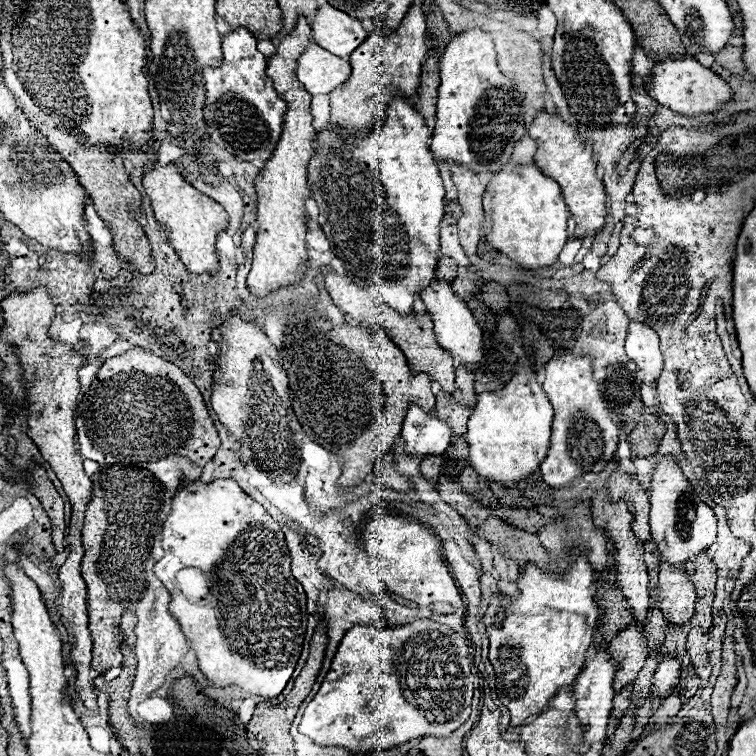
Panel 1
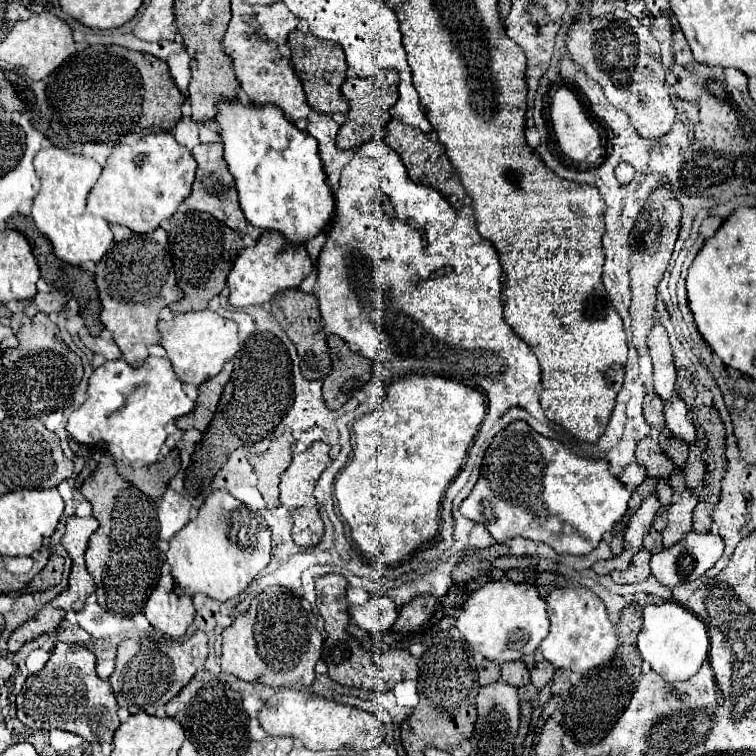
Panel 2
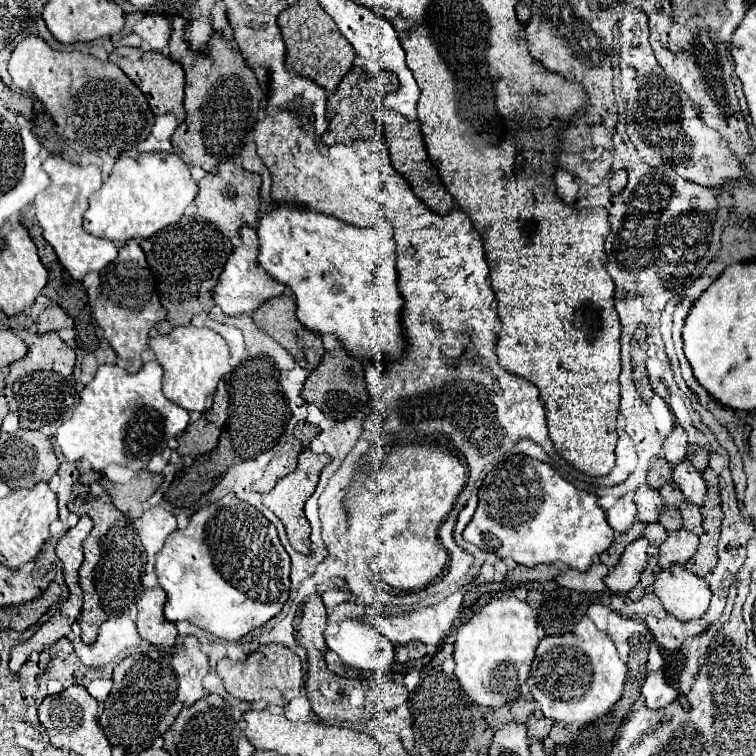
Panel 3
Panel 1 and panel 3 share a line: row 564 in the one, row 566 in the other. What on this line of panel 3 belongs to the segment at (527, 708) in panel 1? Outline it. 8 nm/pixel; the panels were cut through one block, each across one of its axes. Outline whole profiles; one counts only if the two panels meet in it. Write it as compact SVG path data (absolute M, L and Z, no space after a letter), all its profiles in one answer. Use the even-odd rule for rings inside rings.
M510 456L496 466L480 486L480 504L472 522L464 530L464 540L478 546L484 552L492 552L500 558L512 558L516 564L534 568L538 564L562 562L574 570L588 570L598 554L602 554L614 540L604 510L596 504L598 498L584 490L574 488L570 482L558 476L558 472L544 462L528 456Z

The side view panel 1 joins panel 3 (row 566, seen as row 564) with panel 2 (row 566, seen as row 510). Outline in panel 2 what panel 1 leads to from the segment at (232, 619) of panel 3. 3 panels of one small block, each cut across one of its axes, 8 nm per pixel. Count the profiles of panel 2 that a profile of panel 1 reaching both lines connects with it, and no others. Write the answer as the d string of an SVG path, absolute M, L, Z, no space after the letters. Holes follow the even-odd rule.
M214 490L198 510L198 516L170 538L166 562L172 568L176 594L194 596L202 592L212 600L228 602L242 594L268 566L270 548L272 540L266 520L252 514L226 490Z

